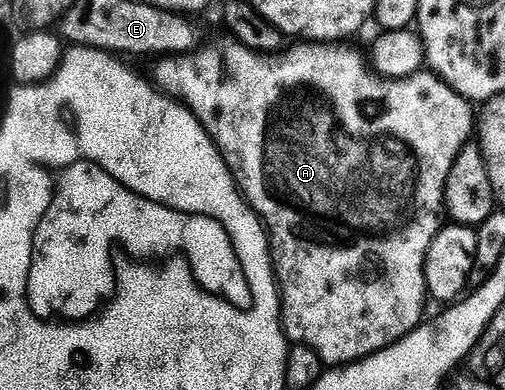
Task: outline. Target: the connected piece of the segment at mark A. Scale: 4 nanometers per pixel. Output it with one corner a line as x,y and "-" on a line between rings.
300,42
297,48
289,47
283,54
274,56
261,56
249,50
249,48
237,47
236,52
228,52
223,56
220,52
203,52
196,55
170,55
161,59
160,64
156,68
156,76
154,80
163,91
167,92
173,99
181,101
184,105
195,114
202,122
202,126
210,134
210,138
219,146
220,152
224,155
224,160
232,169
232,176
236,179
236,185
240,191
244,193
244,198
257,216
264,222
265,229
268,233
268,243
272,253
272,267
276,274
276,282
280,289
282,297
282,327
284,335
288,337
292,344
305,344
310,346
310,350
314,350
314,354
318,354
318,358
322,358
322,362
326,366
347,366
355,364
358,360
365,360
368,356
373,356
375,352
380,352
383,348
389,348
391,344
396,344
403,336
409,336
415,328
421,327
424,316
424,300
426,301
426,293
428,287
424,281
424,263
426,262
426,254
430,250
430,242
434,242
434,238
440,232
442,227
442,213
445,211
444,206
444,187
446,186
446,178
450,174
450,166
454,166
454,158
458,158
458,154
464,149
464,145
469,143
471,134
474,132
474,112
472,116
473,105
466,98
462,98
455,90
448,85
445,80
441,80
439,76
428,70
421,70
415,76
407,76
404,80
380,80
378,81
368,71
366,60
359,56
354,49
344,49
336,42

